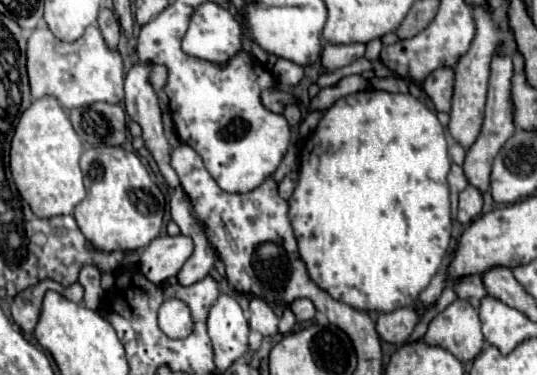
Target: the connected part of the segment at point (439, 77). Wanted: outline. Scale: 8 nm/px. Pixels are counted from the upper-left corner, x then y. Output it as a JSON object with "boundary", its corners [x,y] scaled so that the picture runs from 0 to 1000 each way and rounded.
{"boundary":[[[814,181],[788,213],[788,240],[806,267],[818,299],[840,293],[840,256],[844,256],[844,187],[840,181]]]}

